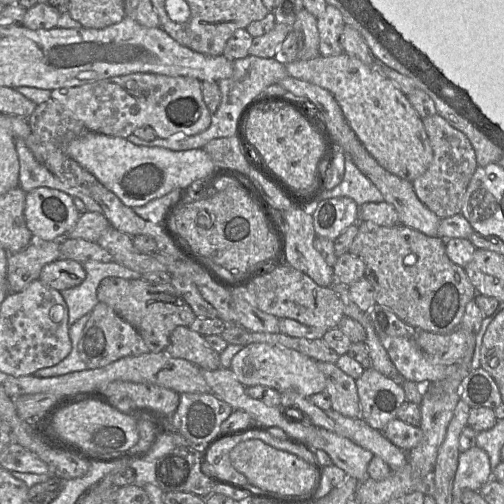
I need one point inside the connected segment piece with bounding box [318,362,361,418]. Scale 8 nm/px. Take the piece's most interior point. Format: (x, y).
(341, 388)

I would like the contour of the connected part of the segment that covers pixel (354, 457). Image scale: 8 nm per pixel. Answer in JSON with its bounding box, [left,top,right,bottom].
[309,427,373,483]

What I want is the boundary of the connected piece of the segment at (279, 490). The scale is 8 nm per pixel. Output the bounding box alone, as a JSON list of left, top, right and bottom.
[230,440,317,498]

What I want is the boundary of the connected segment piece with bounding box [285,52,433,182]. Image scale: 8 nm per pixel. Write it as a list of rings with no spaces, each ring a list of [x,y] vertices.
[[[344,52],[337,56],[319,55],[309,60],[296,59],[285,66],[289,76],[318,85],[334,96],[350,127],[384,169],[410,182],[428,169],[433,159],[433,151],[422,119],[412,107],[407,95],[391,80]]]

